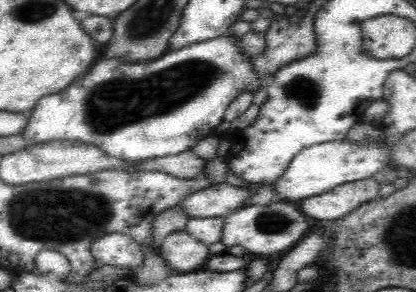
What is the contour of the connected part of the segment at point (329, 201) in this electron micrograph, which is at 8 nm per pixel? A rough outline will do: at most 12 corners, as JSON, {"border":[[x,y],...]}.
{"border":[[374,177],[304,198],[299,210],[335,221],[372,198]]}

